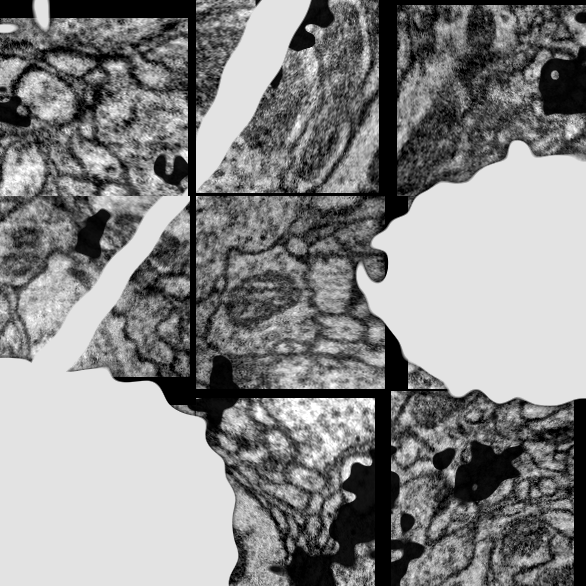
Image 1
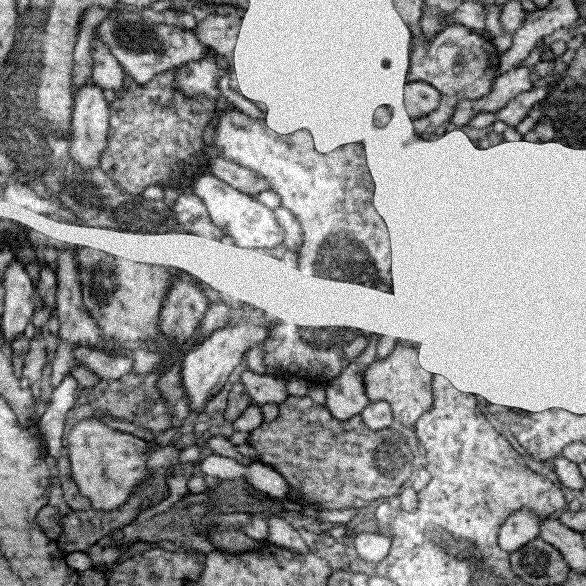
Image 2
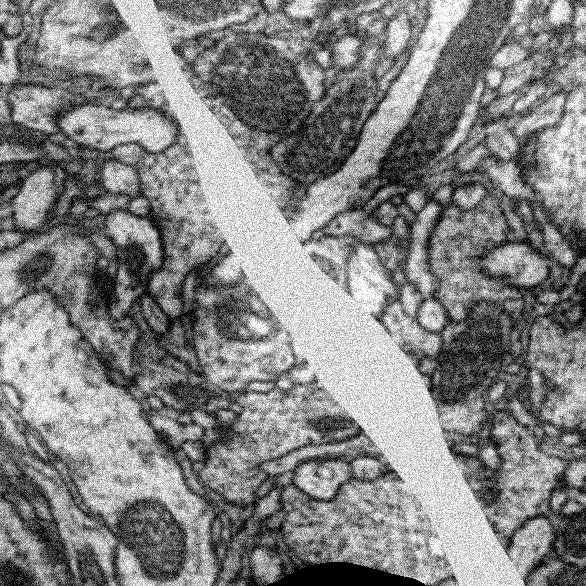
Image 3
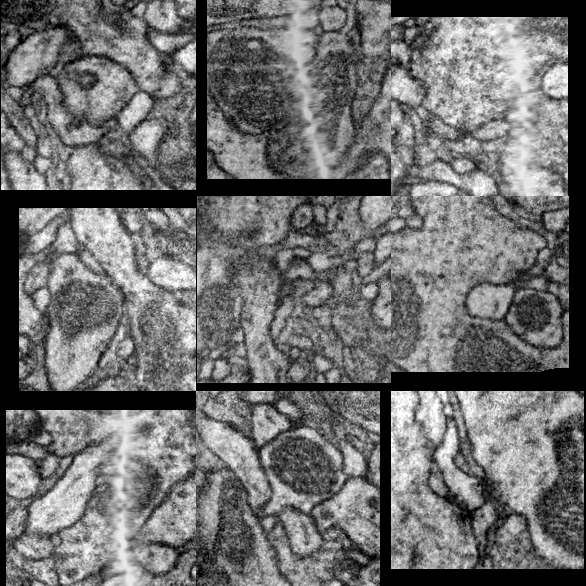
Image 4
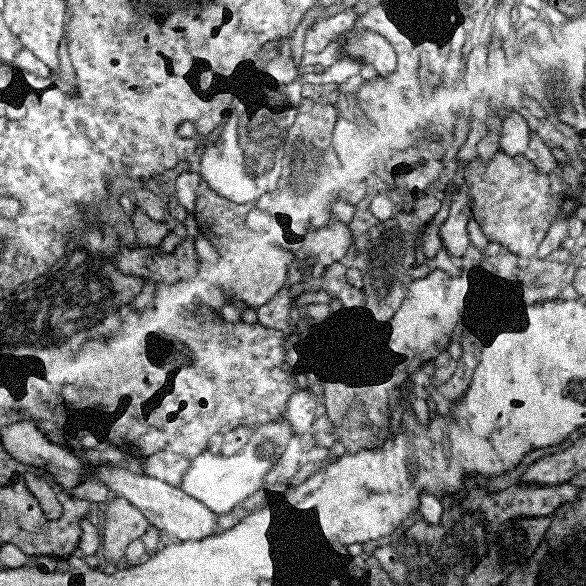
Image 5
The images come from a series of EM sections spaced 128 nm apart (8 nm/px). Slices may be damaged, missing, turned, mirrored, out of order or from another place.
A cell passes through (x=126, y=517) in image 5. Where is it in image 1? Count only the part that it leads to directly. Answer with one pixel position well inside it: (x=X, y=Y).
(x=47, y=97)

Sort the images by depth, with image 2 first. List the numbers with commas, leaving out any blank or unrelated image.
2, 4, 3, 1, 5

